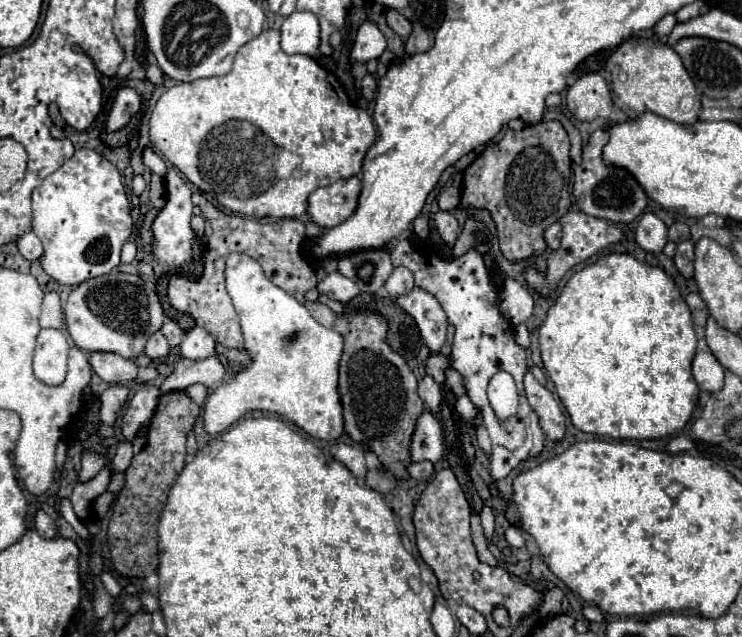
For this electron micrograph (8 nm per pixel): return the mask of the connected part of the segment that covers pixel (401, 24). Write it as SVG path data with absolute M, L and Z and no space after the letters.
M389 9L387 11L387 25L399 35L399 37L407 37L409 35L409 31L411 31L411 23L399 13L399 11L395 11L395 9Z

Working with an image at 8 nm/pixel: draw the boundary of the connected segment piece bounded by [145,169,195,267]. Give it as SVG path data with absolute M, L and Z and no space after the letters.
M169 169L167 177L167 203L161 209L161 213L157 215L157 219L153 221L153 235L155 235L155 243L145 247L147 253L153 253L153 257L161 263L161 265L169 265L169 267L179 267L183 263L191 261L191 245L195 241L195 233L191 231L191 217L193 217L193 203L191 203L191 189L189 185L179 177L179 173L175 169Z

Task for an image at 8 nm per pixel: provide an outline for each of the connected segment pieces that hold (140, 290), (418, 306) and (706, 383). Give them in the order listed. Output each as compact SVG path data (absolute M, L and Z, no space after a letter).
M111 271L77 285L65 303L65 321L71 339L83 351L111 351L125 359L139 357L147 337L161 329L165 321L163 307L141 277Z
M413 287L409 293L399 295L397 303L415 319L423 341L431 351L439 351L445 343L447 315L443 313L439 301L421 287Z
M699 351L695 355L693 377L701 391L717 393L723 387L723 367L709 351Z

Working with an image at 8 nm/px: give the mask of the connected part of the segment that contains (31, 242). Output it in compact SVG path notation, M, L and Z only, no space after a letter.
M31 231L19 235L19 237L15 239L15 245L17 245L19 253L21 253L25 259L29 259L29 261L37 261L37 259L41 257L41 253L43 253L43 247L41 247L39 237L33 235Z

